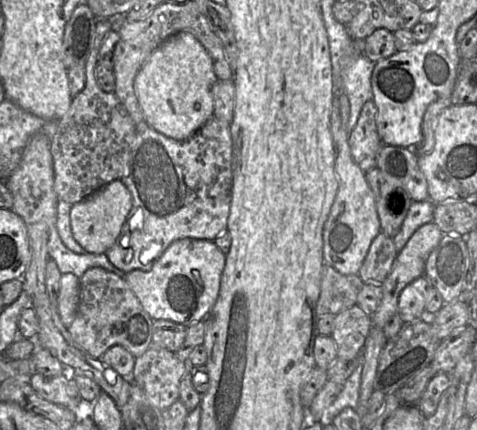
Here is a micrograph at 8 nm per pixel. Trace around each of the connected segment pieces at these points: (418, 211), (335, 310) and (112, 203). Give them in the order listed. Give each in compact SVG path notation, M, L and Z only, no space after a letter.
M431 200L412 202L399 232L393 238L398 253L421 226L433 222L434 209L435 203Z
M323 264L321 293L316 306L320 335L331 336L335 315L356 305L363 285L358 274L343 275L331 265Z
M116 179L71 206L71 231L77 243L88 253L104 254L117 240L132 208L132 195L122 180Z

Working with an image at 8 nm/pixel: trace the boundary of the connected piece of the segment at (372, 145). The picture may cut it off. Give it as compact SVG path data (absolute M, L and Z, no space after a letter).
M366 102L357 124L348 135L352 157L364 172L376 168L377 155L383 145L377 131L376 115L374 102Z

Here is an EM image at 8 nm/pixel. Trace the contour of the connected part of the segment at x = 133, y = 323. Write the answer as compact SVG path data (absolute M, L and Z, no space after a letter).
M92 267L80 277L79 304L67 329L72 340L93 358L100 359L114 345L124 347L136 358L152 343L153 319L145 312L124 278L103 268Z

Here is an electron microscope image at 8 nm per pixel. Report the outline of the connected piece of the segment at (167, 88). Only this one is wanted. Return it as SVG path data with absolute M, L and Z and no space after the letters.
M179 32L165 40L146 60L134 79L137 100L145 122L157 132L185 140L214 113L213 87L218 81L213 60L191 33Z

